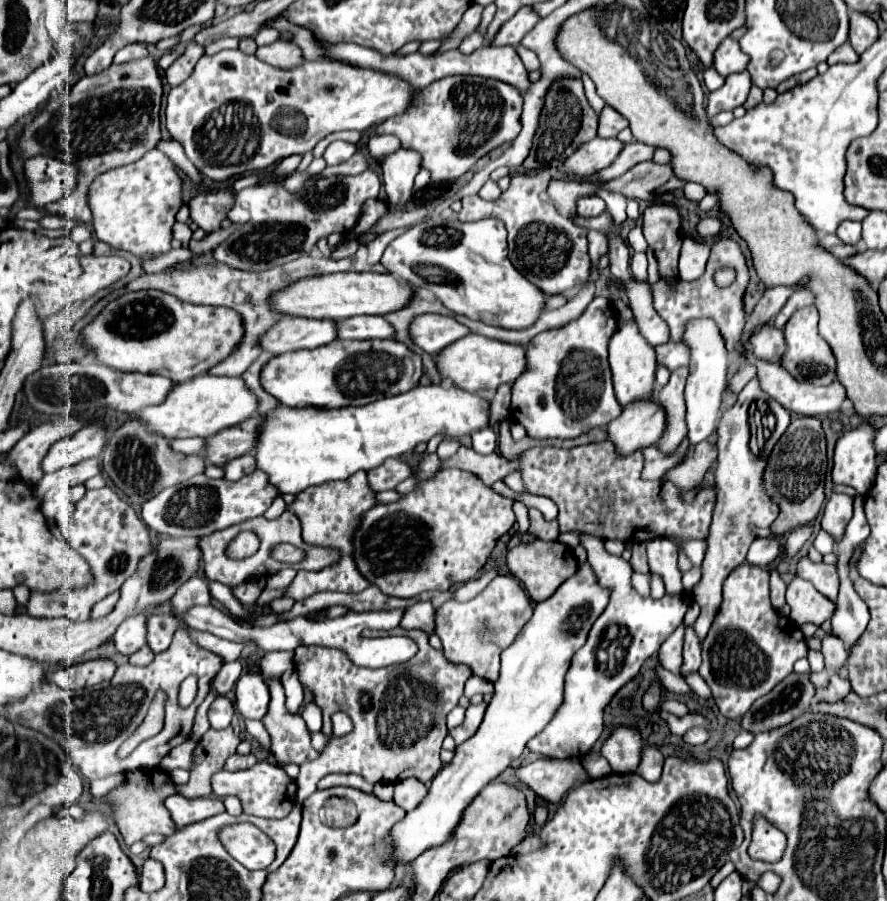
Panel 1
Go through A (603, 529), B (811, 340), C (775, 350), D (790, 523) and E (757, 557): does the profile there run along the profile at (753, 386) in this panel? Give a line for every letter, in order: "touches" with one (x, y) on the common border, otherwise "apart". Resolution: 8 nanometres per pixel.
A: touches (712, 511)
B: apart
C: apart
D: touches (763, 472)
E: touches (747, 549)

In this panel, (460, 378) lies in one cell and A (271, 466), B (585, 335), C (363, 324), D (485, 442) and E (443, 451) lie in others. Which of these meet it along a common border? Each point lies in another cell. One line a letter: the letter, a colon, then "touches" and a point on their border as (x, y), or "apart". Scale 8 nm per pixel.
A: touches (463, 388)
B: touches (526, 365)
C: apart
D: apart
E: apart

